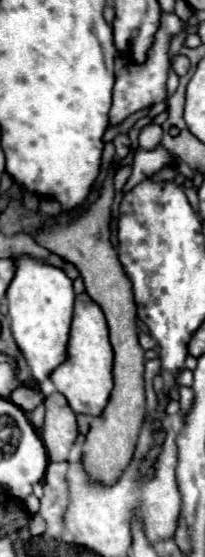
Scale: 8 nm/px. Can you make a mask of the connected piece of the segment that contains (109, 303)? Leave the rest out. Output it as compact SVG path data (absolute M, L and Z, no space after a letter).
M110 168L104 182L102 194L92 204L92 208L82 214L76 222L54 230L44 230L36 236L36 242L64 260L72 262L86 284L86 294L100 304L106 314L110 328L110 342L114 346L114 390L110 402L100 416L90 424L90 432L82 444L82 466L92 482L112 486L126 470L134 456L138 434L146 418L146 396L144 396L144 350L138 342L136 332L136 306L132 294L132 282L124 272L124 266L118 260L118 252L110 242L110 220L112 220L112 202L114 202L114 168Z

